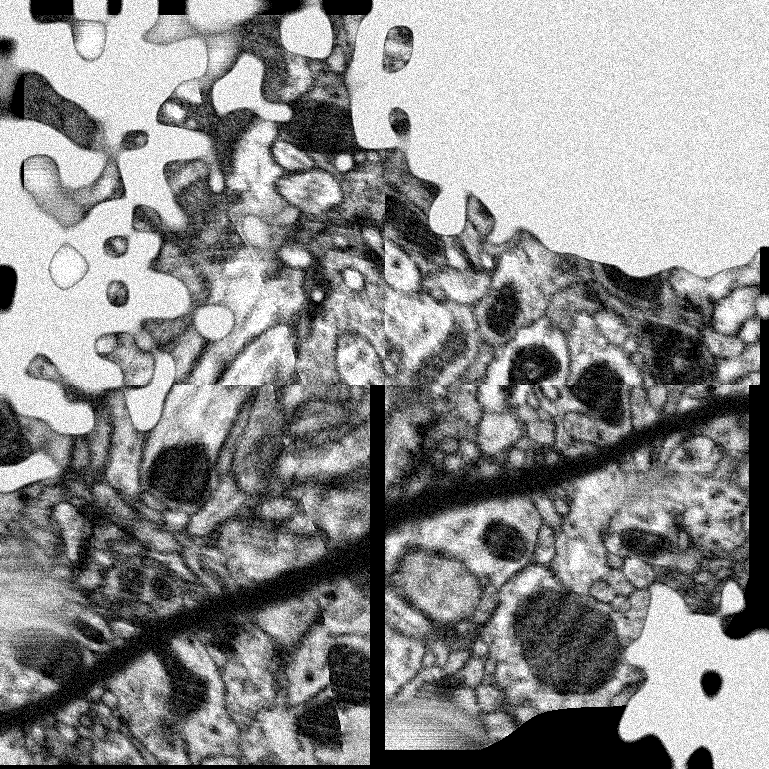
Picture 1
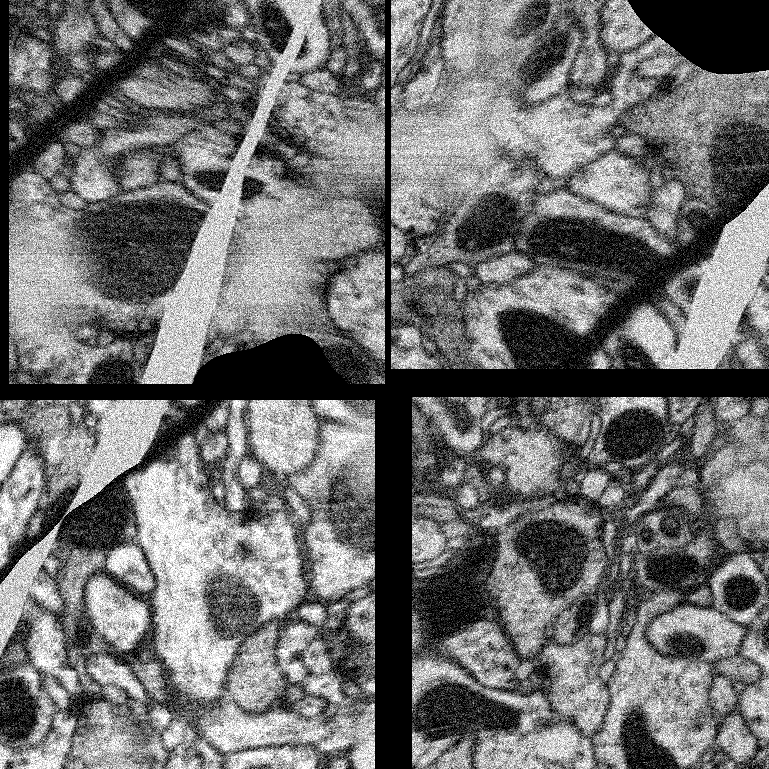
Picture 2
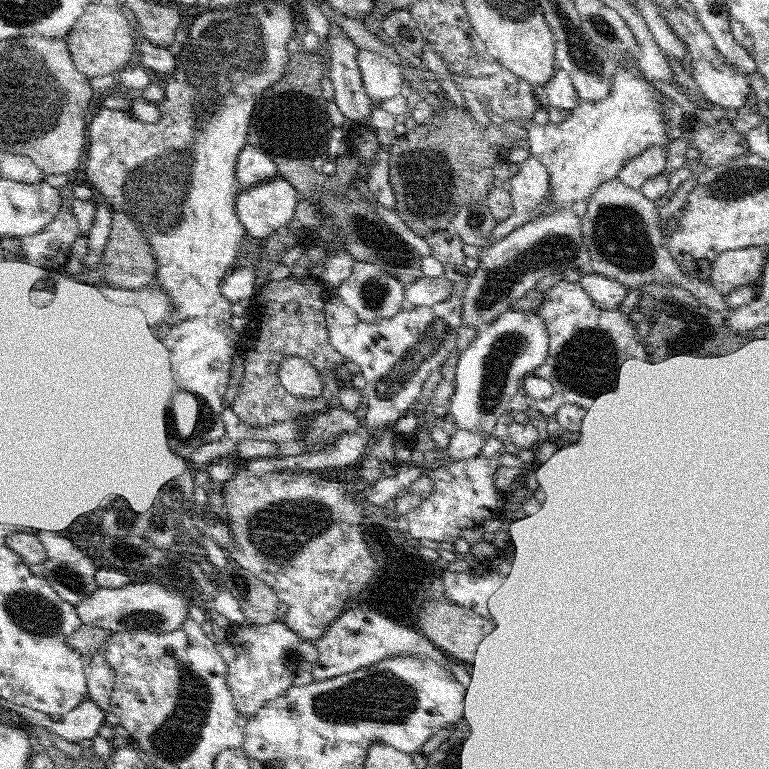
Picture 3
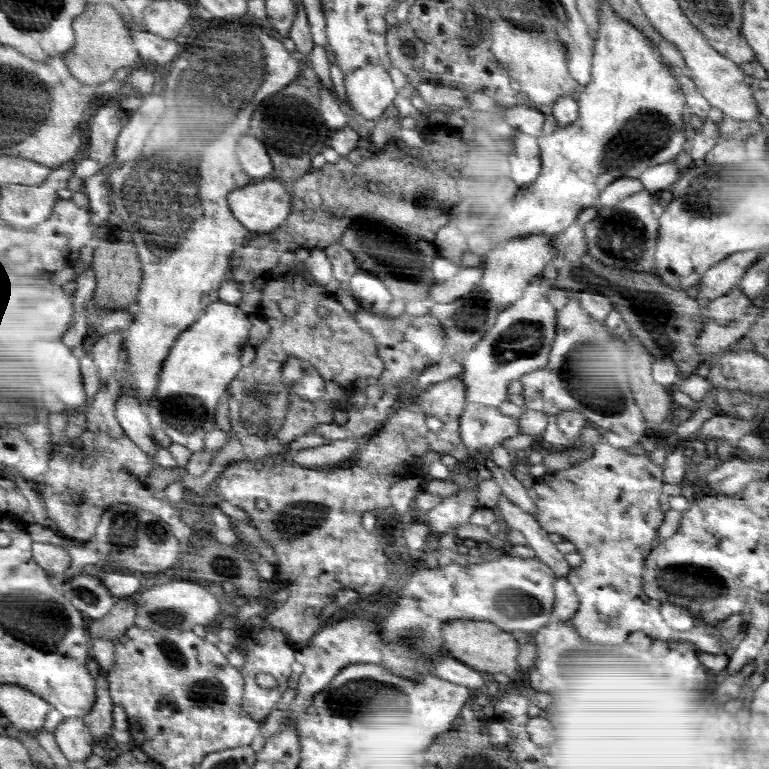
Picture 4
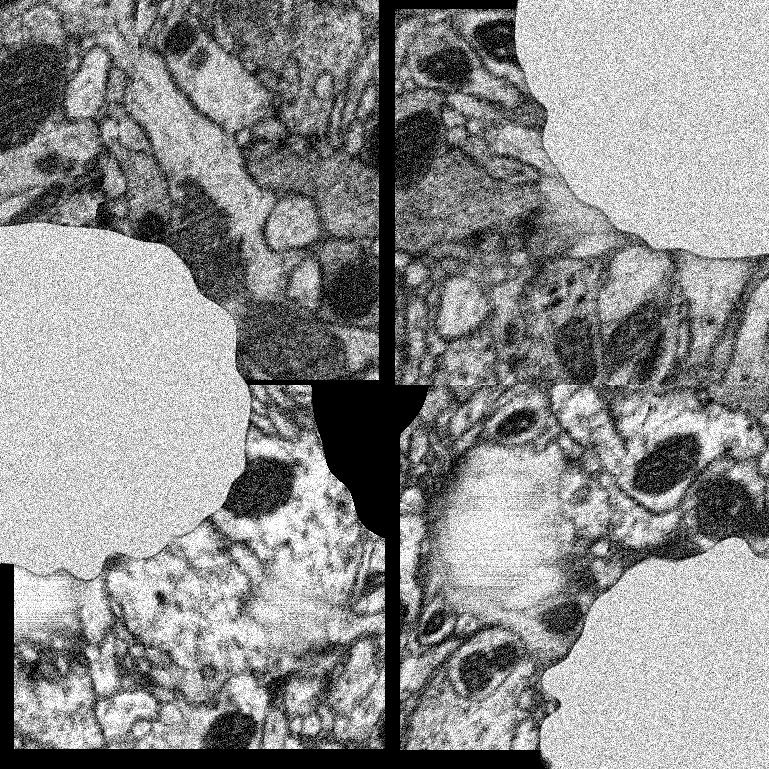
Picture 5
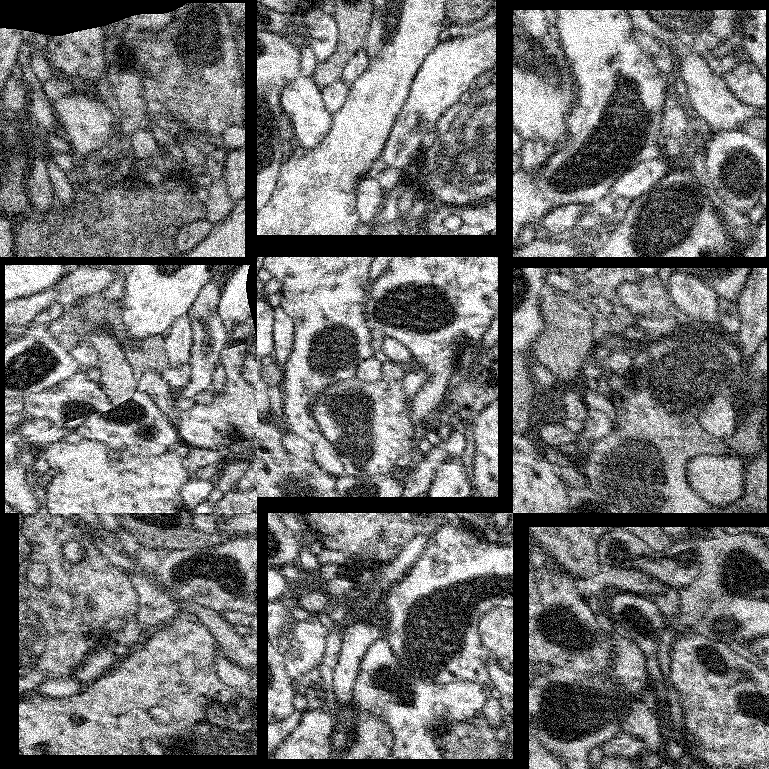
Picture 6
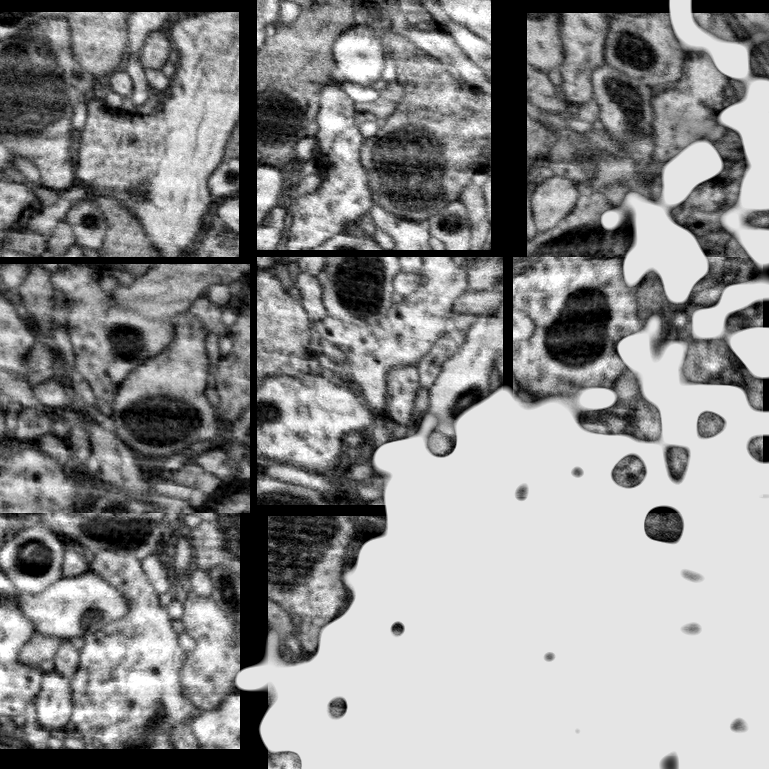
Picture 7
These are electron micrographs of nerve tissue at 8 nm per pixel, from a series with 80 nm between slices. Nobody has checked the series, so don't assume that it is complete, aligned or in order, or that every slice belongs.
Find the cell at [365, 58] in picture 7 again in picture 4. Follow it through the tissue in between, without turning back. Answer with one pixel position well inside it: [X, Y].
[371, 91]

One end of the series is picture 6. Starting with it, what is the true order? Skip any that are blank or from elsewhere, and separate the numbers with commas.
6, 5, 4, 1, 3, 2, 7

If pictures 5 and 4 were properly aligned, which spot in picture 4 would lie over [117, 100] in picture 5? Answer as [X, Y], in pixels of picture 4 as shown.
[90, 350]

